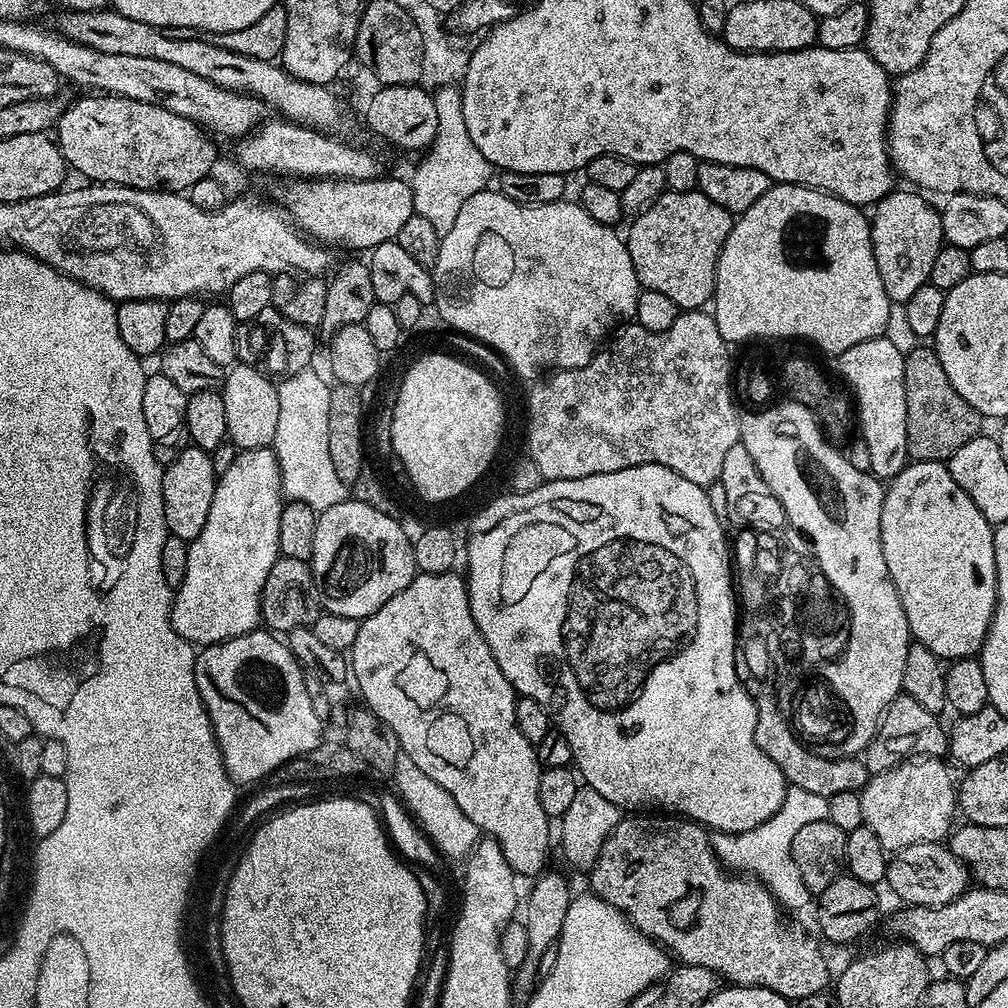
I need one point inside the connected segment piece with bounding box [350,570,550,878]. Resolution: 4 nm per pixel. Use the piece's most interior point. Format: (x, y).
(420, 661)

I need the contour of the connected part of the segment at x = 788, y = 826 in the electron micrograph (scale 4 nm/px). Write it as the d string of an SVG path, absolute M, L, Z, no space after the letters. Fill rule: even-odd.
M789 787L782 806L769 820L762 822L749 832L735 834L716 834L711 837L712 851L725 869L735 870L755 878L776 898L777 905L788 908L804 908L813 903L813 893L808 891L802 874L792 861L794 834L806 826L806 822L828 819L828 797L812 794L810 790Z

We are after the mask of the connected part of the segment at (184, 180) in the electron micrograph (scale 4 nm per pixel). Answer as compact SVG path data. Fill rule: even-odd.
M101 95L100 100L88 100L85 104L80 104L77 108L69 107L64 115L58 121L58 143L60 152L64 156L64 163L73 172L81 172L86 174L89 182L103 182L106 184L120 184L124 188L147 188L149 190L187 190L193 188L200 180L209 179L212 163L216 160L216 152L210 145L204 141L205 133L202 131L201 125L195 120L187 120L178 114L170 114L170 110L159 108L153 104L146 102L138 102L137 100L123 100L120 96Z

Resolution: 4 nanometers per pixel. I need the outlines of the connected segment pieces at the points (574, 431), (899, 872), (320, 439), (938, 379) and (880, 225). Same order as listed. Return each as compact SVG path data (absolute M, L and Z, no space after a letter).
M704 310L681 311L674 326L670 326L670 330L661 332L651 332L643 328L641 324L629 323L611 337L612 345L610 345L610 340L607 346L601 347L597 351L590 362L586 362L586 366L553 371L531 385L533 388L532 393L528 396L528 450L526 452L538 464L544 480L590 478L594 474L610 474L623 468L657 464L682 474L682 478L686 478L686 482L707 486L719 481L722 474L722 462L725 461L730 446L740 443L740 414L736 412L737 403L732 394L730 345L722 338L722 334L718 334L715 315L708 313L707 316L706 313L707 311Z
M943 843L915 844L900 849L887 861L886 885L905 905L918 908L937 908L955 900L970 887L970 873L961 864L951 847Z
M315 370L294 372L285 375L284 381L278 384L278 430L272 439L271 447L276 453L280 467L280 487L289 501L305 503L306 506L322 513L330 506L338 506L349 499L349 485L338 478L337 471L330 458L330 398L332 389L329 382L323 380Z
M917 346L904 358L904 381L906 382L906 438L908 454L913 461L938 460L947 462L966 442L981 435L982 417L979 412L950 386L942 362L938 362L935 347Z
M893 190L874 205L870 223L872 225L872 245L874 262L878 262L878 274L882 274L882 286L893 304L904 305L918 290L918 286L928 283L934 258L946 241L940 212L932 209L919 191L899 192Z

